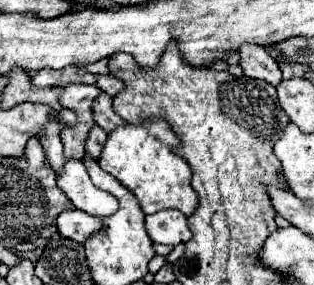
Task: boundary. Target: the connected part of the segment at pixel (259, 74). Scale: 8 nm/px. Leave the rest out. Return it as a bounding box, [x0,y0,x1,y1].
[238,43,282,85]

